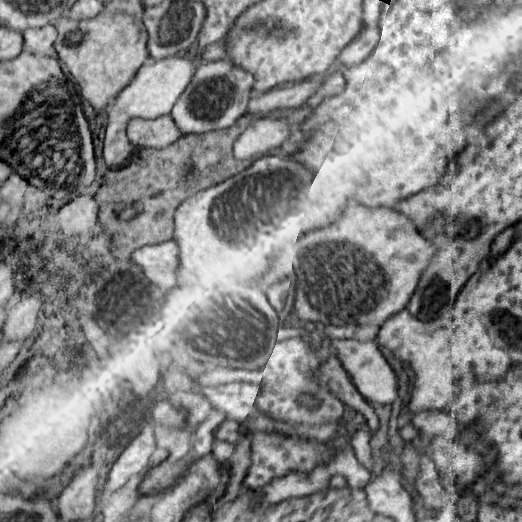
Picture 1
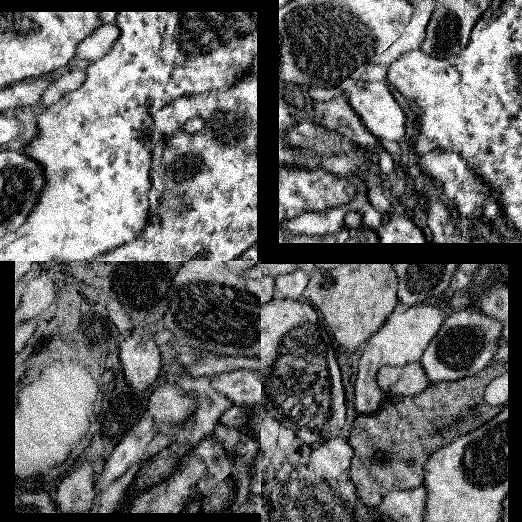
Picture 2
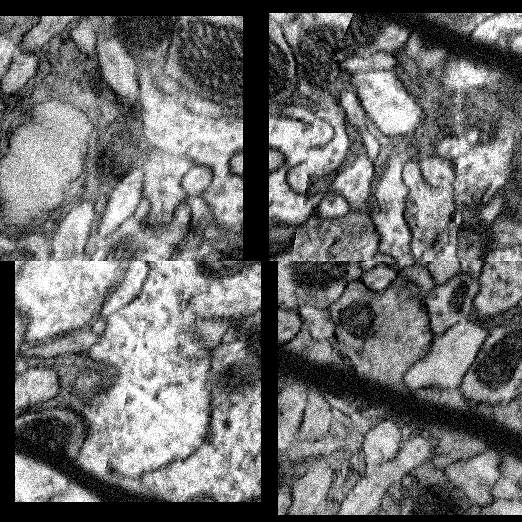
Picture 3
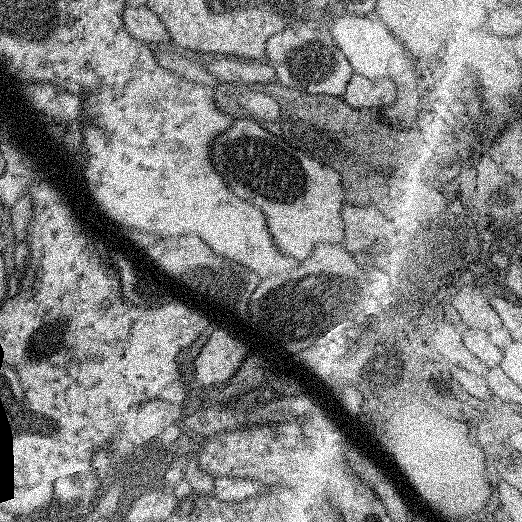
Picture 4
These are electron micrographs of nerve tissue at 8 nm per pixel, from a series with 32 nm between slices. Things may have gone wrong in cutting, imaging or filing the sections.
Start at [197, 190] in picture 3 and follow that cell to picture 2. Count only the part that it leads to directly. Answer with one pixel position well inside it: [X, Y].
[237, 417]

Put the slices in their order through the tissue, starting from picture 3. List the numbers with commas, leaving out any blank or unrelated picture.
3, 1, 2, 4

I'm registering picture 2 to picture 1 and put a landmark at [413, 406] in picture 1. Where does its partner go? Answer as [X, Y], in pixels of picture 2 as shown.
[424, 144]

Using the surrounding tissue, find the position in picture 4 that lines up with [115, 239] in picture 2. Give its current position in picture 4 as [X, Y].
[124, 218]

